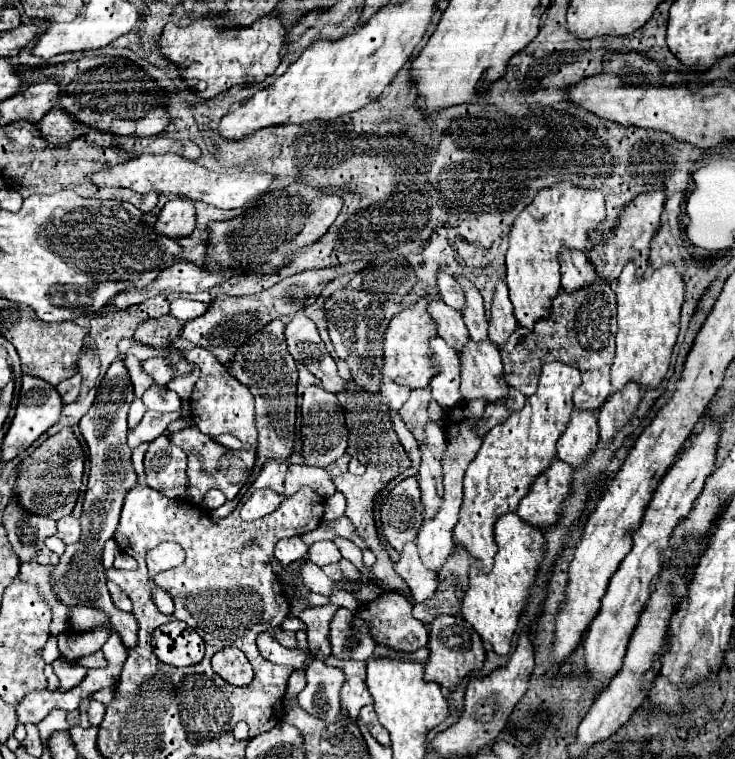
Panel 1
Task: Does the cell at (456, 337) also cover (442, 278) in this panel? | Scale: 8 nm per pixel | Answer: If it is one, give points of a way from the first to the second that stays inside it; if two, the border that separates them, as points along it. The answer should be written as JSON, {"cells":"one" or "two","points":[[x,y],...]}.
{"cells":"two","points":[[437,287],[444,303],[461,312]]}

